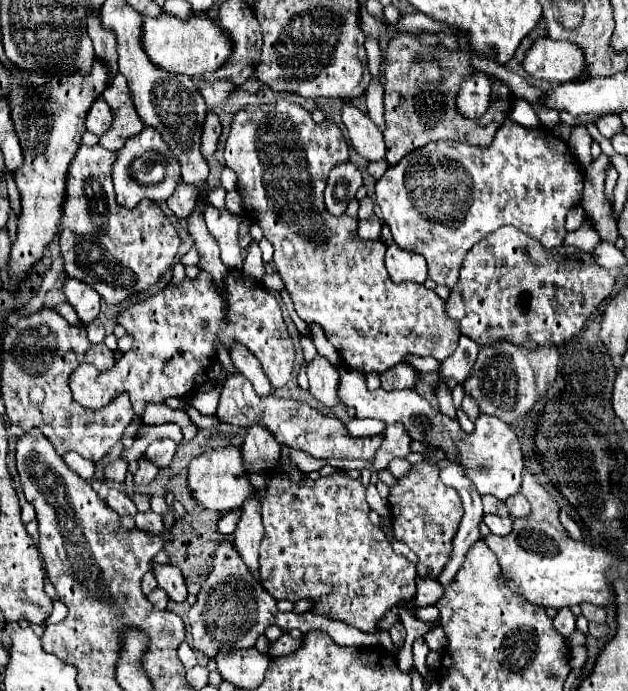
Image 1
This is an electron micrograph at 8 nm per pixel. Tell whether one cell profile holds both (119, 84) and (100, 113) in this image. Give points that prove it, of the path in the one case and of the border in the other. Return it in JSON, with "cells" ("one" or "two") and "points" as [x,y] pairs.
{"cells":"two","points":[[100,136],[102,136],[108,129],[110,129],[111,122],[113,121],[113,115],[110,106],[106,103],[106,100],[102,96]]}

